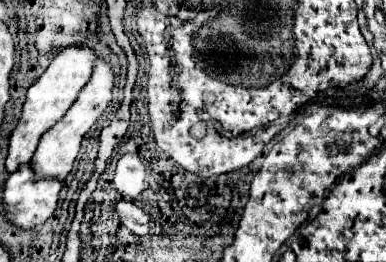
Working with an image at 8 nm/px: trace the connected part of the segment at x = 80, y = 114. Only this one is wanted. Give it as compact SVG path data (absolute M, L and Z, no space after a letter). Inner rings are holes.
M95 62L91 80L79 92L79 98L75 100L75 104L67 110L67 114L55 126L51 126L51 130L47 130L43 134L43 138L37 146L37 152L33 154L33 160L31 160L31 168L35 172L35 178L55 178L59 182L65 182L65 178L71 172L73 162L79 154L83 136L97 122L97 118L105 112L107 104L111 102L111 88L113 88L111 66L107 66L107 62Z

